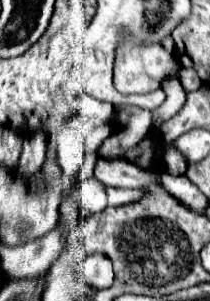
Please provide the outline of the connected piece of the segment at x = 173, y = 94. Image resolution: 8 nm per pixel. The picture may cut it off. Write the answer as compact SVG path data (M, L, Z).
M169 77L163 83L166 99L160 107L152 112L153 126L159 127L180 111L186 101L187 93L177 77Z

